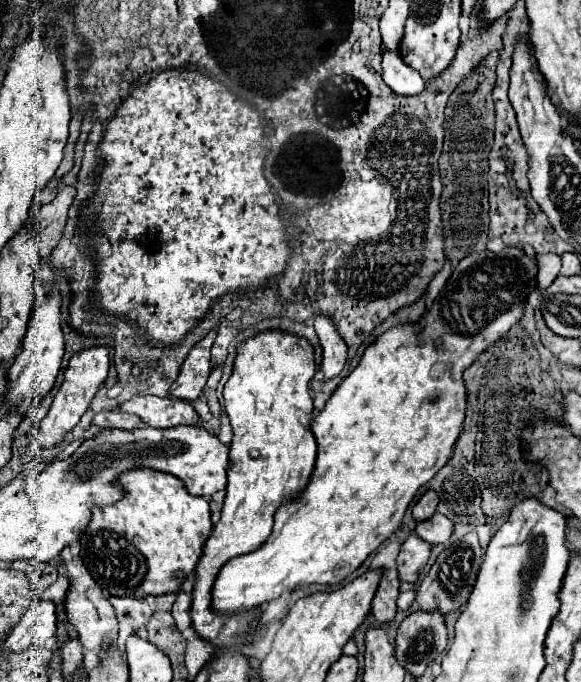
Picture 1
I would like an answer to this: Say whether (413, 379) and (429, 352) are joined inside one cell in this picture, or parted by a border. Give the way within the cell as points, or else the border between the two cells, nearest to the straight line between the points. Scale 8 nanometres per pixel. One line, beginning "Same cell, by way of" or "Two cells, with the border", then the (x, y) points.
Same cell, by way of (425, 363)

